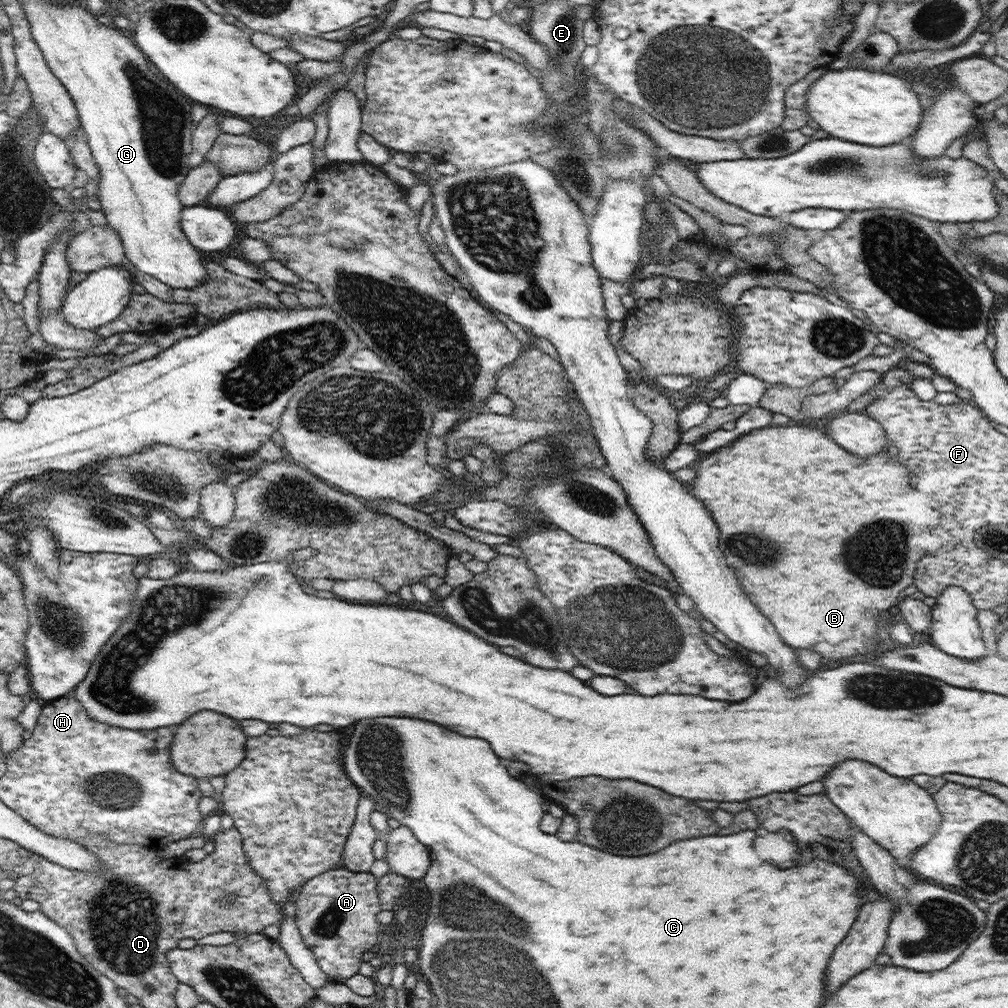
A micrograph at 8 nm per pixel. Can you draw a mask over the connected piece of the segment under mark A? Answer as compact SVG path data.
M343 866L330 869L305 882L295 900L295 919L302 941L314 953L329 980L346 982L358 973L362 954L378 940L378 881L368 872L352 872Z

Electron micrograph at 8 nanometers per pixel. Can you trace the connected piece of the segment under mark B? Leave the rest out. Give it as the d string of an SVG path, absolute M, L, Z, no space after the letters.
M771 424L770 428L759 428L740 435L738 440L723 445L716 454L704 458L698 466L698 478L690 488L692 494L708 506L714 522L720 528L720 550L726 556L728 566L734 570L744 591L758 608L775 626L784 644L795 650L806 648L820 654L822 660L840 660L858 654L868 654L876 650L878 635L878 614L888 610L899 601L899 594L913 584L918 562L922 559L922 550L918 548L918 534L930 520L932 510L924 504L924 498L910 488L914 484L910 470L900 463L899 457L892 458L888 450L880 451L862 460L860 456L838 446L826 431L806 426L786 426Z

